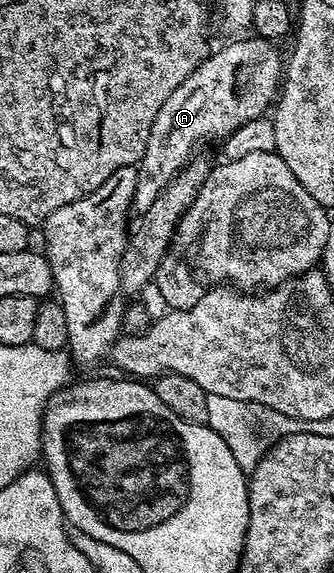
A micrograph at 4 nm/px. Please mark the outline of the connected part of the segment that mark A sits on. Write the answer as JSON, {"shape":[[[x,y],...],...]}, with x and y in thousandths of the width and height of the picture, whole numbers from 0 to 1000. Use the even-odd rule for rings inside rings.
{"shape":[[[772,63],[751,66],[722,68],[716,80],[695,87],[668,80],[647,94],[623,92],[608,110],[524,155],[518,168],[482,182],[482,195],[470,195],[470,209],[458,209],[458,225],[446,230],[446,251],[434,251],[434,272],[413,291],[398,354],[407,375],[422,377],[455,361],[458,349],[482,342],[506,314],[518,314],[518,307],[575,274],[572,258],[605,241],[665,244],[722,223],[722,216],[784,206],[814,190],[853,134],[853,101],[835,96],[820,72]],[[740,108],[763,136],[746,138],[740,157],[716,164],[716,141]]]}

